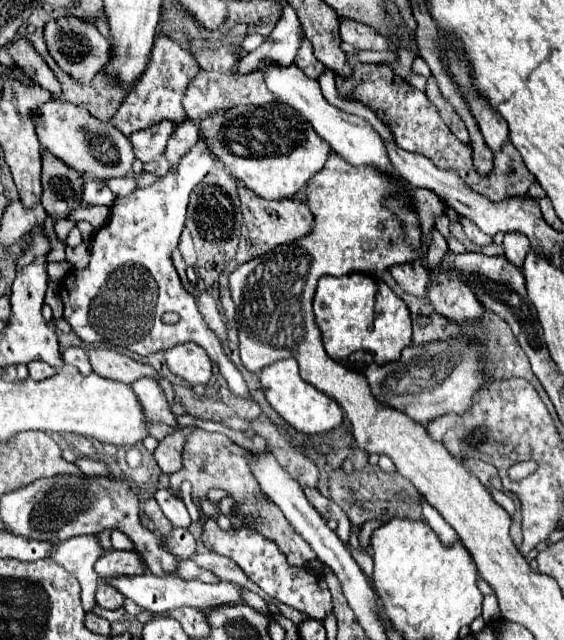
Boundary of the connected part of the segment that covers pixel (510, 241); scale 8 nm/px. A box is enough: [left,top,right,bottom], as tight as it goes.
[504,233,530,269]

